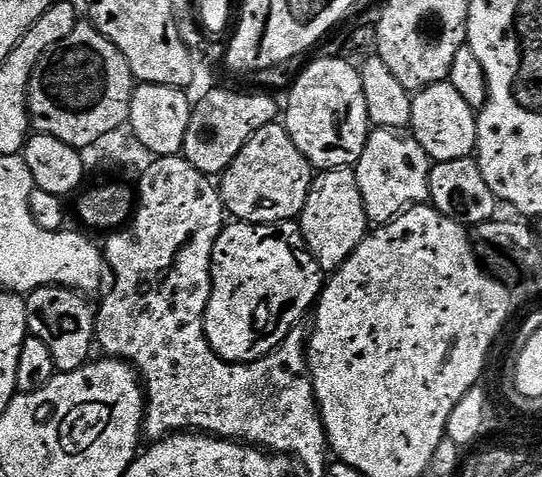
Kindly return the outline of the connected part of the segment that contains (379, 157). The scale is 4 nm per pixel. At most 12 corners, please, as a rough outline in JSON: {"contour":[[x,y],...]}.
{"contour":[[373,129],[354,167],[369,223],[429,201],[411,133]]}

